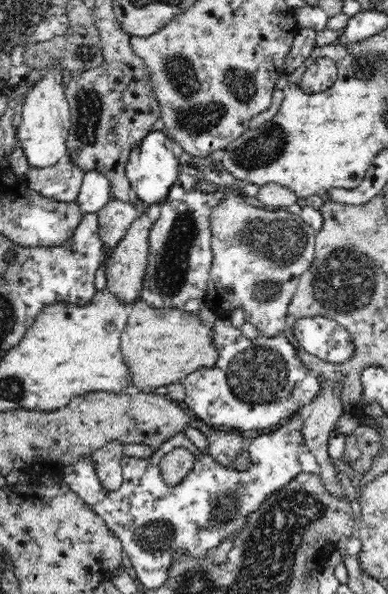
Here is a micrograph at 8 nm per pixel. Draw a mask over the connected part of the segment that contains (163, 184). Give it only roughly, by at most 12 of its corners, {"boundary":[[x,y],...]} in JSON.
{"boundary":[[150,131],[125,173],[147,205],[167,197],[180,171],[176,143]]}

